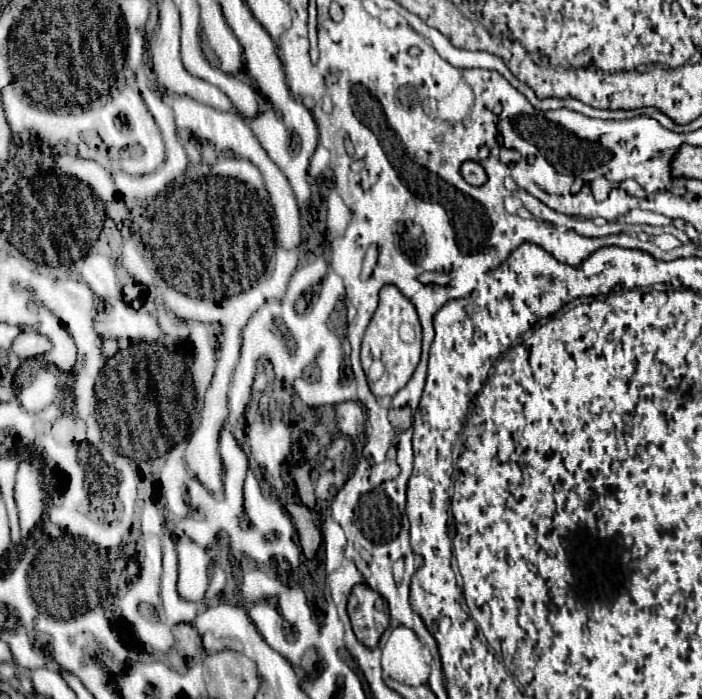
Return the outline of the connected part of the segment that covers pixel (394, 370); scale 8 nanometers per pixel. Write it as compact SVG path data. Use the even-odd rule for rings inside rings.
M384 285L380 289L380 303L378 309L364 333L364 341L362 341L362 365L368 371L370 369L370 361L380 359L384 365L384 375L378 381L370 383L372 393L382 399L382 397L392 397L398 389L402 389L408 379L412 377L418 361L420 361L420 341L422 341L422 329L420 329L420 321L416 315L414 305L402 295L402 291L396 285ZM402 323L410 323L412 327L416 327L416 339L406 343L414 336L414 331Z

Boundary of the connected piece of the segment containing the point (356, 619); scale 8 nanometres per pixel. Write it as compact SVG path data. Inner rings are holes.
M360 583L352 589L348 599L348 617L356 637L372 649L378 645L380 635L390 623L386 599L366 583Z

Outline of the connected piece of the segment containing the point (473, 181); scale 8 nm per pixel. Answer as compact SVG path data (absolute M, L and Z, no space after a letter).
M466 161L466 163L462 163L460 173L462 173L462 177L464 177L470 185L482 185L482 183L486 181L486 173L484 173L482 165L476 163L476 161Z

